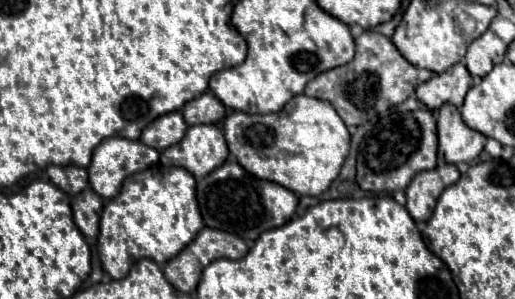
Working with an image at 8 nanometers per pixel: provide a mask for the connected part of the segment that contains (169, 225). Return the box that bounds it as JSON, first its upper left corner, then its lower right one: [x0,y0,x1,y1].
[98,164,204,280]

